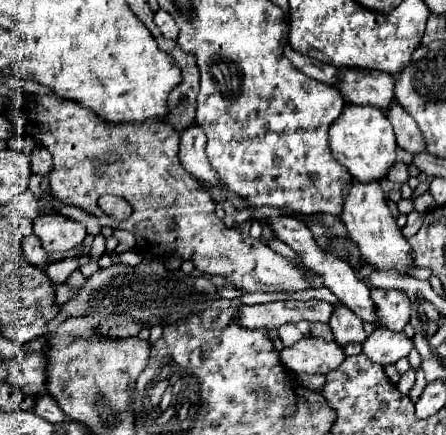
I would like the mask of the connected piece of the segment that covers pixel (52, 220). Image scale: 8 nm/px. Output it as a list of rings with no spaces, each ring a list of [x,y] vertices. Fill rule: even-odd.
[[[59,213],[55,215],[39,215],[33,223],[35,235],[41,239],[41,245],[47,255],[63,253],[75,249],[85,239],[85,225],[79,221],[71,221]]]

